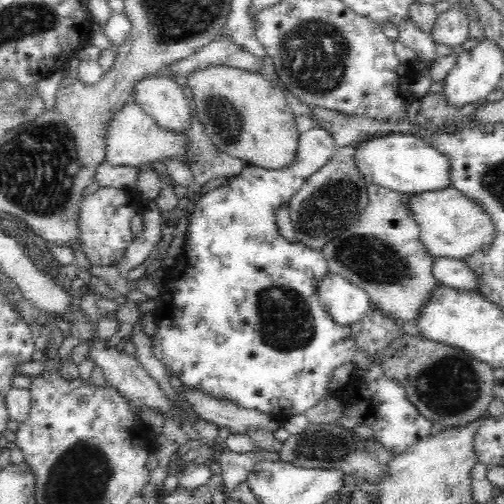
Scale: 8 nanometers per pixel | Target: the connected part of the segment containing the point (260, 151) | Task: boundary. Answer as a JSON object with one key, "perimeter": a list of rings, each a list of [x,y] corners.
{"perimeter":[[[208,66],[186,79],[193,92],[197,120],[216,148],[266,170],[285,169],[295,163],[300,133],[281,88],[264,79],[260,72],[228,66]]]}

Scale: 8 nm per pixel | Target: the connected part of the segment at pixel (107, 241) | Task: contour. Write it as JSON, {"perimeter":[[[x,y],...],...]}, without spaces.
{"perimeter":[[[99,187],[82,199],[79,214],[81,250],[91,265],[114,266],[122,263],[125,250],[133,240],[130,223],[137,212],[136,206],[132,206],[132,197],[124,189]]]}

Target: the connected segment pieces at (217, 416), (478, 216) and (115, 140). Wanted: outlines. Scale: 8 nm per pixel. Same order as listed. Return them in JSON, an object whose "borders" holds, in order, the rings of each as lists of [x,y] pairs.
{"borders":[[[[185,390],[185,400],[198,415],[198,418],[215,424],[220,428],[230,428],[232,434],[247,435],[248,430],[268,430],[274,432],[283,426],[270,414],[264,414],[257,410],[246,410],[236,407],[230,401],[224,401],[192,391]]],[[[454,187],[411,195],[410,208],[421,230],[421,241],[436,259],[466,260],[493,245],[496,227],[482,205]]],[[[128,100],[110,122],[107,135],[106,161],[112,166],[142,166],[155,161],[163,162],[166,158],[179,154],[184,161],[184,137],[163,130],[135,102]]]]}

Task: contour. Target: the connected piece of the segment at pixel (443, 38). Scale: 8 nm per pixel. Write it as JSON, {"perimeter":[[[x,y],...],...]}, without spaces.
{"perimeter":[[[453,5],[446,12],[438,13],[431,37],[435,43],[454,47],[460,46],[469,39],[468,31],[467,14],[461,8]]]}

